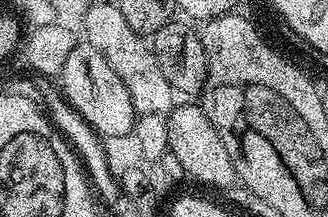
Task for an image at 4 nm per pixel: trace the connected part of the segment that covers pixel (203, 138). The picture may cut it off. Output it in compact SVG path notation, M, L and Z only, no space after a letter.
M178 103L165 120L168 155L173 155L170 157L175 163L188 169L190 181L198 180L209 188L222 188L222 190L232 188L237 180L237 171L231 162L231 154L227 154L227 146L223 146L223 138L219 138L215 126L211 126L200 103L181 103L185 104Z

